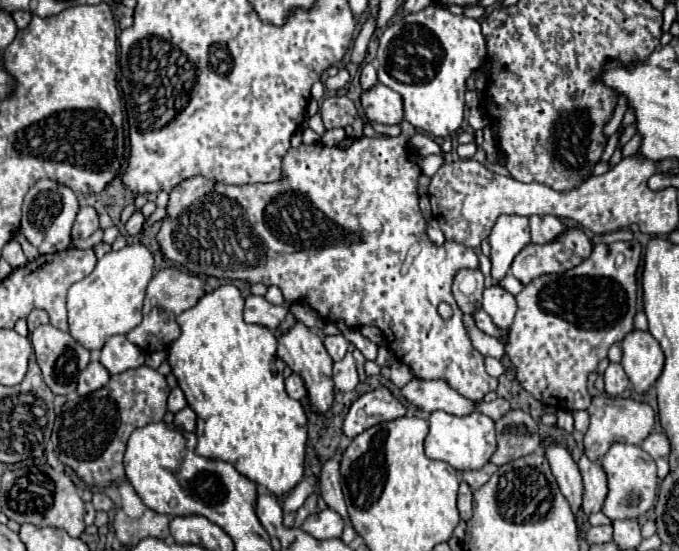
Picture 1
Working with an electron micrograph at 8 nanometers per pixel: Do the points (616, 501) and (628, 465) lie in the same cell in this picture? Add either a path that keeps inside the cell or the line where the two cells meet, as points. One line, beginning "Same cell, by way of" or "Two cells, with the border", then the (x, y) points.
Same cell, by way of (618, 483)

